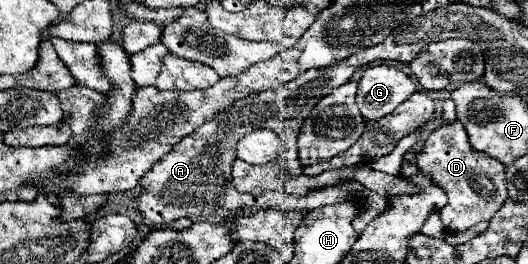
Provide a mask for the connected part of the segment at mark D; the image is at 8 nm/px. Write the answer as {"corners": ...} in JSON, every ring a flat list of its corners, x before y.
{"corners":[[459,121,441,125,427,137,421,153,417,155,417,165,423,169,423,173,433,175,433,181,439,181,449,195,449,203,439,213,447,233,465,231,479,221,491,221,507,201,505,165,501,165,501,161,493,161,493,157,487,153,477,153,469,145,467,133]]}

